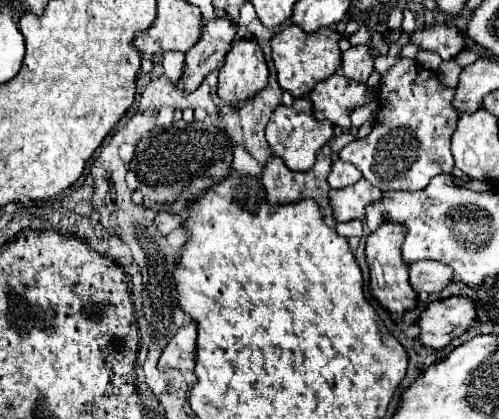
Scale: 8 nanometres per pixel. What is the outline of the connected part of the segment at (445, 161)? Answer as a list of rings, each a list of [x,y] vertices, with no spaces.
[[[402,57],[382,75],[378,103],[380,111],[374,129],[366,139],[348,143],[338,155],[342,161],[356,165],[364,179],[382,191],[420,191],[434,175],[450,173],[454,157],[450,153],[450,137],[456,129],[458,111],[454,107],[456,87],[442,85],[438,73],[428,71],[416,59]]]

